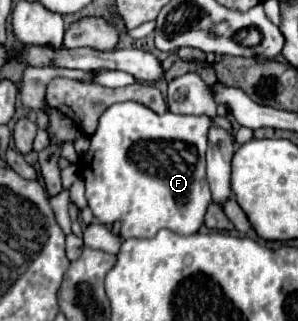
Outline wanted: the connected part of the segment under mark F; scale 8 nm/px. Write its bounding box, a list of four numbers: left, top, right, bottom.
[77,102,213,240]

